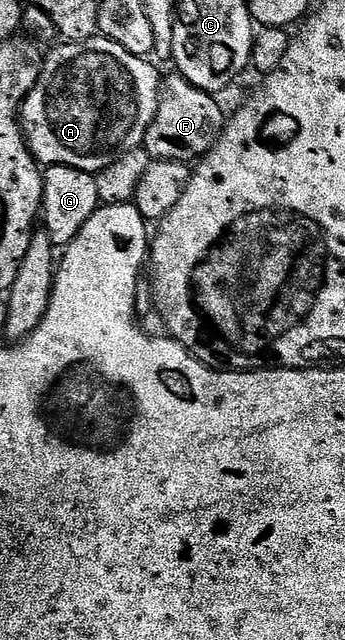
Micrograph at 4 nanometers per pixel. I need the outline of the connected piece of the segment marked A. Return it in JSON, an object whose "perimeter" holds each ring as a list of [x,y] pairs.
{"perimeter":[[[102,37],[67,41],[62,45],[64,47],[52,46],[46,52],[41,77],[22,105],[23,137],[40,164],[94,173],[105,169],[105,165],[113,165],[117,157],[133,148],[144,146],[146,130],[157,113],[161,75],[155,72],[154,62],[142,55],[129,53],[121,49],[121,45]]]}

